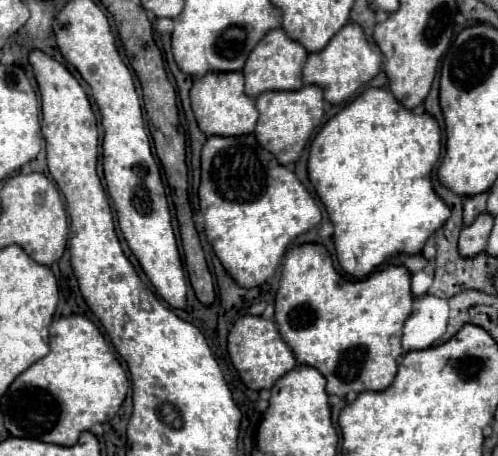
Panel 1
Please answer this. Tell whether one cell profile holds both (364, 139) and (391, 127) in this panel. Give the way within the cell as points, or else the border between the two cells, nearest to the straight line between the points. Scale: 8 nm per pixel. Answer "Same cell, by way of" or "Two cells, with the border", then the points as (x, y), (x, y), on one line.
Same cell, by way of (379, 134)

